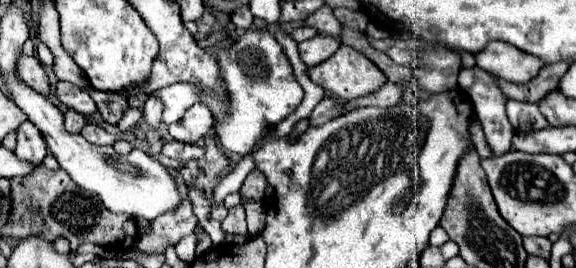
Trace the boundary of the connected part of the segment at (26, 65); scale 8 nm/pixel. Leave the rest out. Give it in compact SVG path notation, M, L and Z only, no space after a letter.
M21 56L21 58L19 58L19 64L17 64L17 72L19 72L19 78L21 78L27 86L35 88L37 92L41 92L41 94L45 94L45 96L51 92L49 78L47 78L41 62L39 62L35 56L31 56L31 58L29 58L29 56Z

